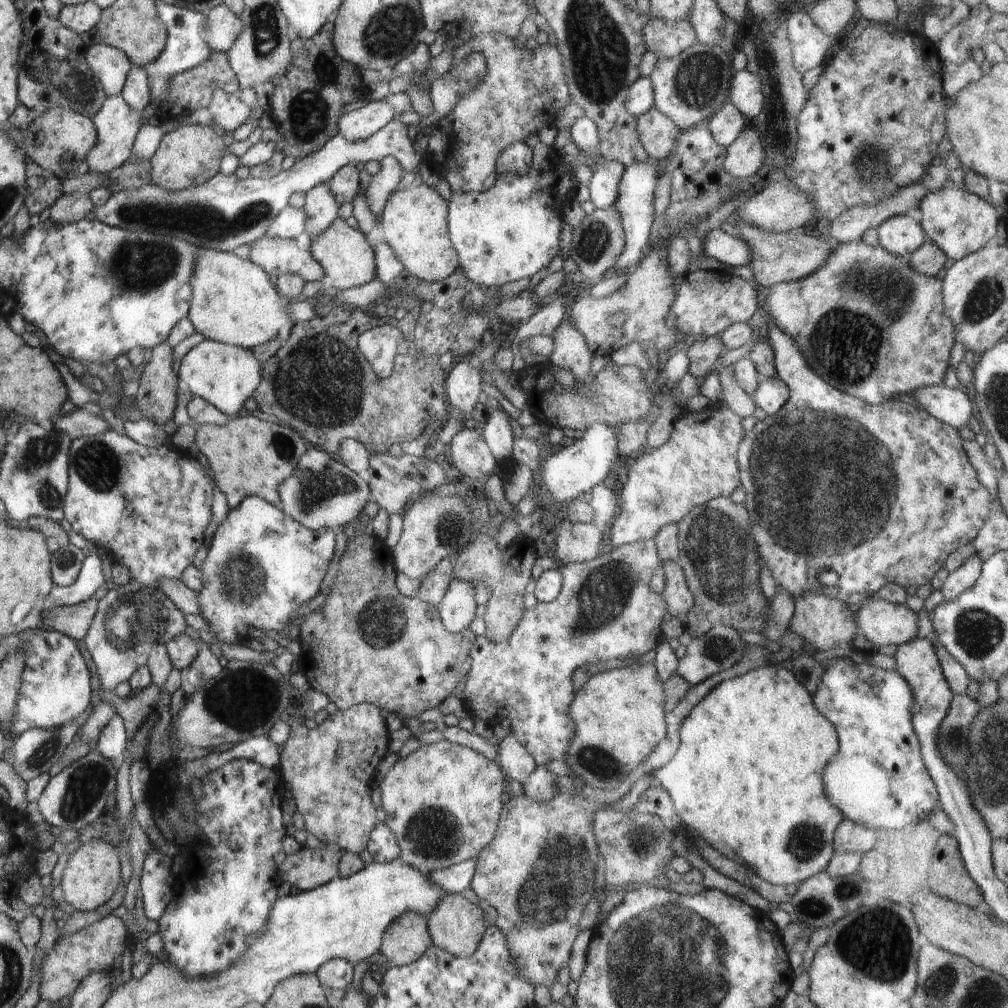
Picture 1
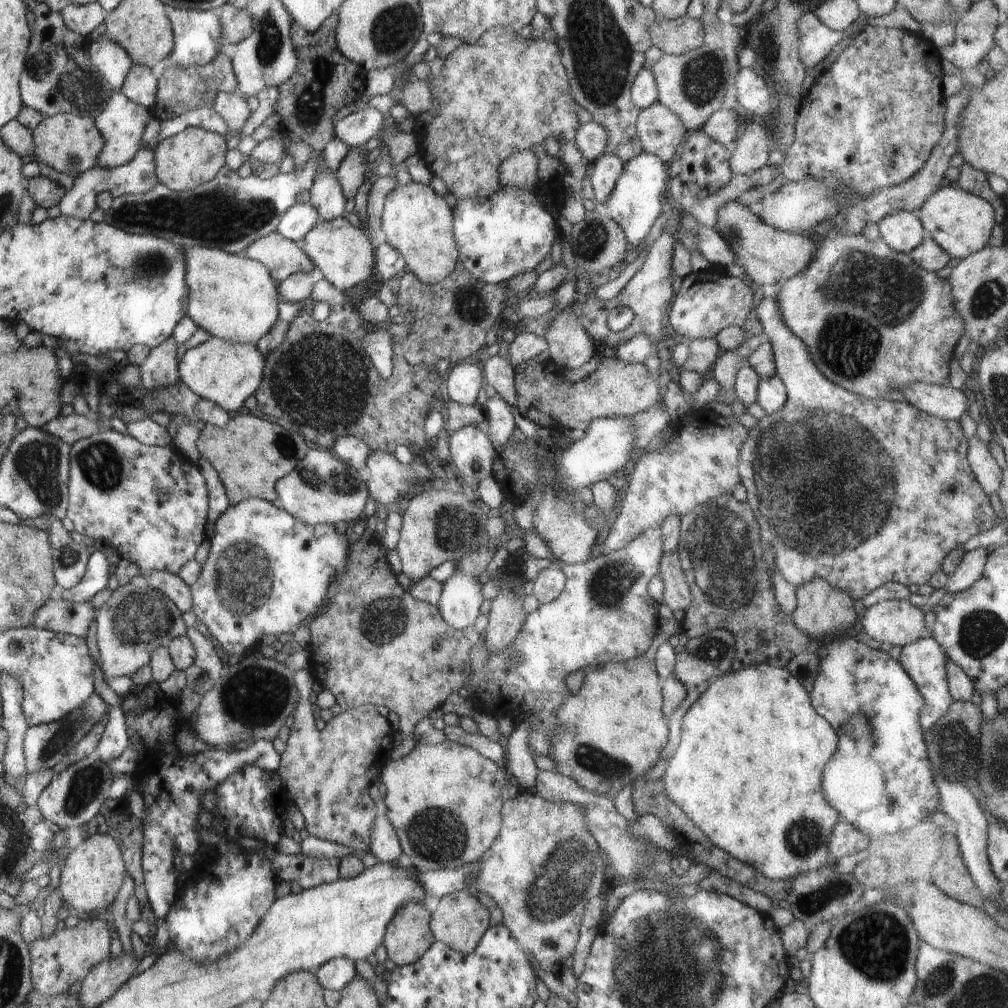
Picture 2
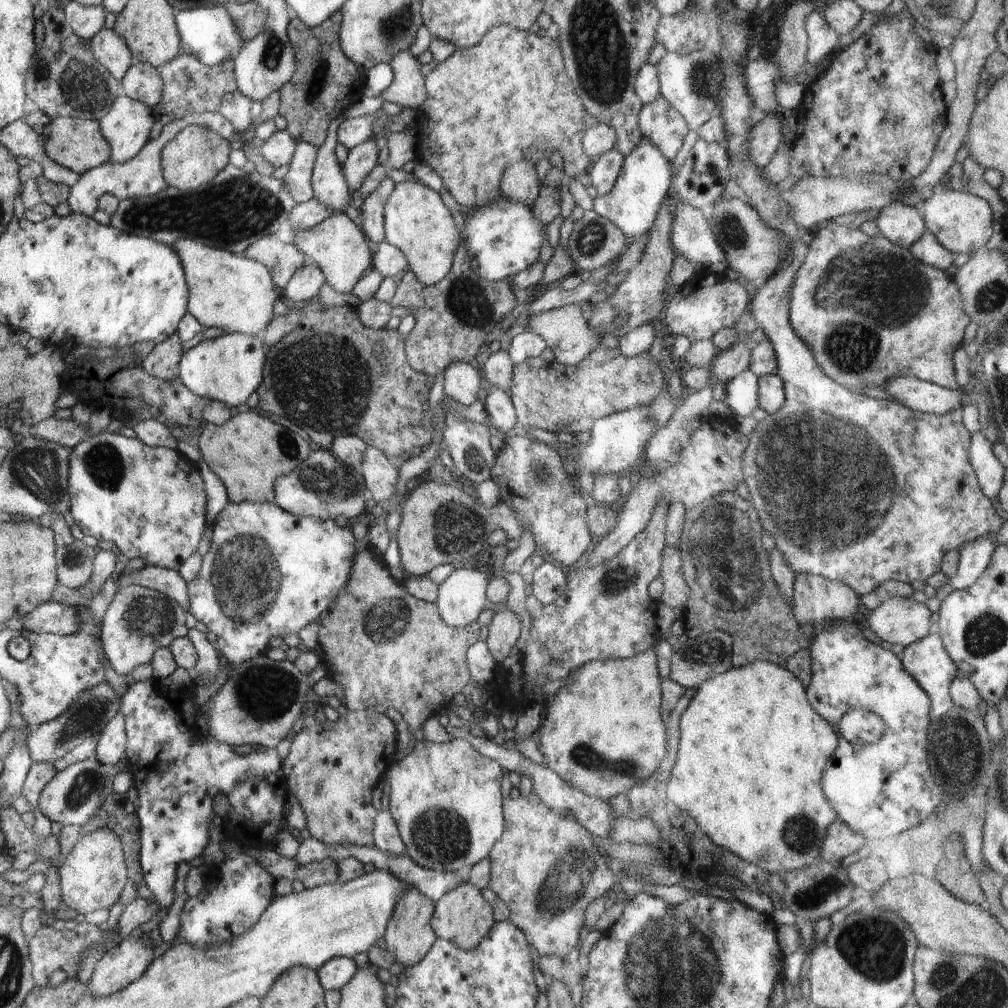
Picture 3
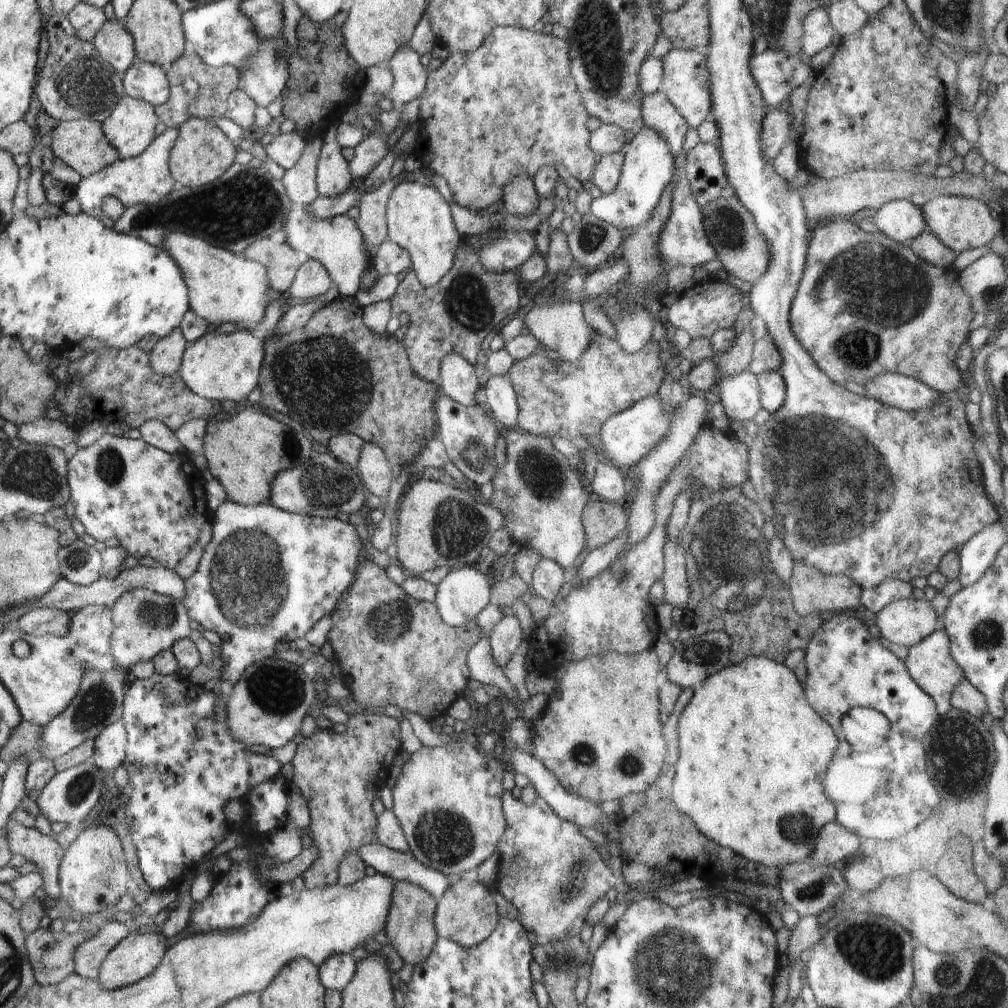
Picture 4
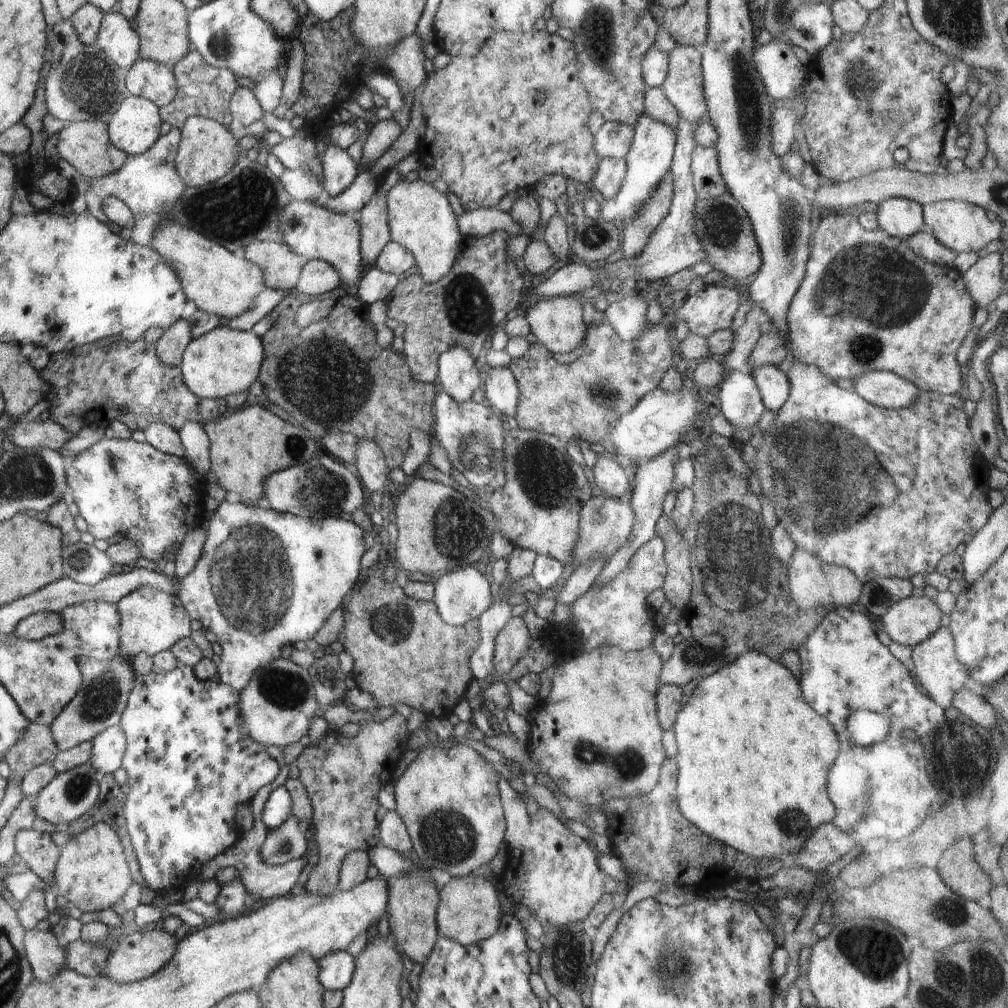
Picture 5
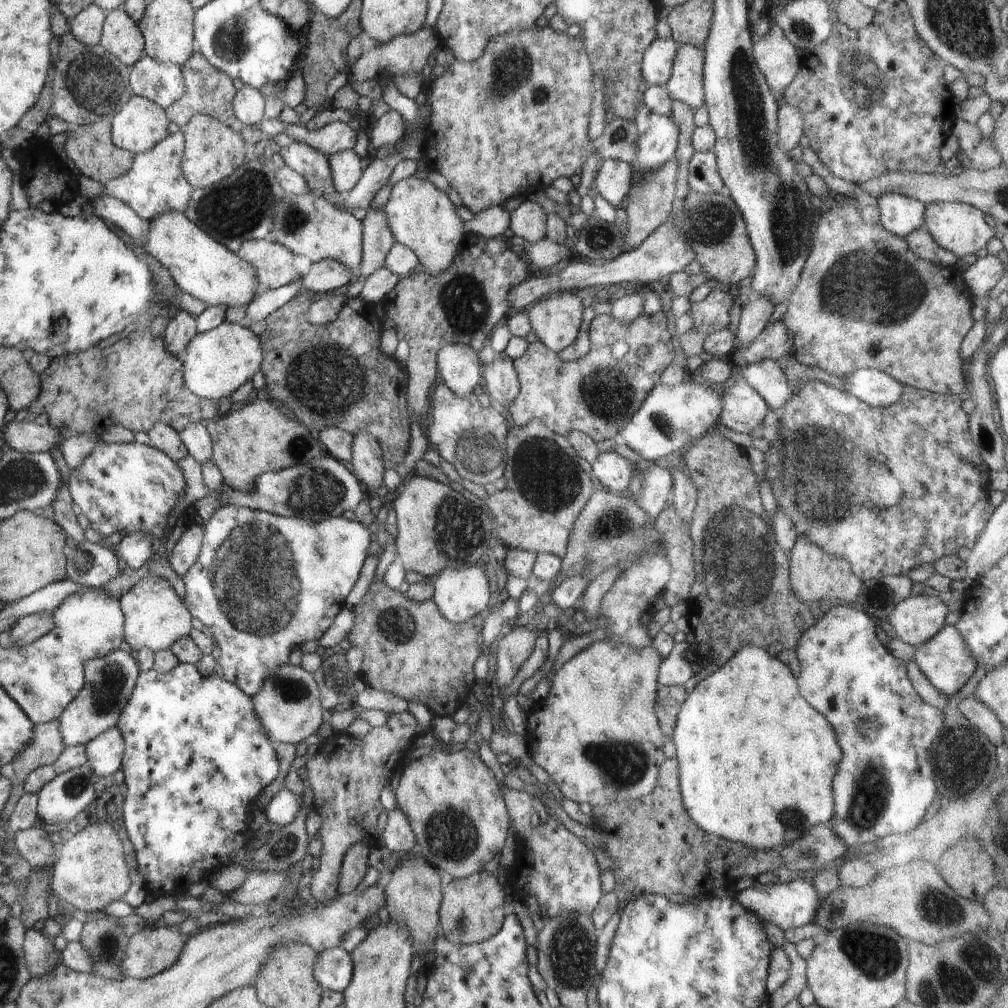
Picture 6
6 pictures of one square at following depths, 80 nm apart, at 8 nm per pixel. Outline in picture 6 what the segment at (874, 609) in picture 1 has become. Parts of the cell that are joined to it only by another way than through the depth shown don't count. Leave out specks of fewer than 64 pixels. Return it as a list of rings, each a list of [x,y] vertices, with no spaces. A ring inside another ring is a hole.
[[[911,594],[893,608],[888,619],[897,638],[919,648],[946,624],[949,612],[939,596]]]

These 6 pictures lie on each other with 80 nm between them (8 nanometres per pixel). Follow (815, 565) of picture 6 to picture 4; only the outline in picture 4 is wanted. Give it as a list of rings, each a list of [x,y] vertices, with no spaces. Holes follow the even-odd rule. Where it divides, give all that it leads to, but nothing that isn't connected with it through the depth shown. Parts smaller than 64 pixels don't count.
[[[796,561],[790,575],[788,588],[793,602],[793,610],[800,616],[820,614],[826,617],[842,611],[853,612],[861,605],[863,590],[852,578],[846,575],[823,573],[819,568]]]

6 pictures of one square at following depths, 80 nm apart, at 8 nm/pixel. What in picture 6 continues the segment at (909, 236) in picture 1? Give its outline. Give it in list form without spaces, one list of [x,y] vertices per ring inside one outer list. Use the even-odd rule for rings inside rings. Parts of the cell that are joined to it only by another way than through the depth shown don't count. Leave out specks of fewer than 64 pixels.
[[[885,192],[878,196],[880,224],[899,237],[924,227],[925,204],[900,193]]]

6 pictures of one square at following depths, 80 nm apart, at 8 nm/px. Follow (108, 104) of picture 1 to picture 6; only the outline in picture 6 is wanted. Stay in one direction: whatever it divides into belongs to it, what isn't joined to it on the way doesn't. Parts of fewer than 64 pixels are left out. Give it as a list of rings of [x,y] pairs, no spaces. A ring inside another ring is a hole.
[[[131,94],[122,110],[111,120],[111,139],[121,149],[145,153],[167,138],[165,109],[146,97]]]

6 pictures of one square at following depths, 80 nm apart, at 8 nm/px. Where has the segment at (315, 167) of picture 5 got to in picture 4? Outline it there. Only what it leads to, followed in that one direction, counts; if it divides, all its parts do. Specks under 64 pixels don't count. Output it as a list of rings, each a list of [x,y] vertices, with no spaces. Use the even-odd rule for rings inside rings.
[[[294,131],[293,133],[280,133],[275,136],[272,142],[265,146],[264,150],[266,150],[268,158],[287,170],[291,169],[301,159],[307,144],[308,141]]]

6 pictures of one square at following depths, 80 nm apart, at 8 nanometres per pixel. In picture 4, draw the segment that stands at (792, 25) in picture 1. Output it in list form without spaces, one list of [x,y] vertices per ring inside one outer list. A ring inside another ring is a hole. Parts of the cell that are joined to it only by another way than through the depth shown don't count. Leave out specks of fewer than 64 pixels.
[[[818,7],[803,18],[801,50],[808,56],[812,57],[832,42],[836,42],[836,37],[827,9]]]

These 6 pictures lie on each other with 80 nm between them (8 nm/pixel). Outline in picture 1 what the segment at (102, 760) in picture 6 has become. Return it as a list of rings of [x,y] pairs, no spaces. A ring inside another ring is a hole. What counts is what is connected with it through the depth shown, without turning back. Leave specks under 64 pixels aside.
[[[114,713],[100,733],[96,749],[111,761],[120,761],[123,757],[122,752],[129,744],[129,736],[124,725],[123,718],[118,713]]]

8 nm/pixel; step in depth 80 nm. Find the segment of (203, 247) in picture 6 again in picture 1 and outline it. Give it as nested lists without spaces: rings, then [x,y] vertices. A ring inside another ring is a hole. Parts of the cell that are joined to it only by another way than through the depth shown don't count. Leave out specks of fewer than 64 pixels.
[[[200,248],[198,259],[195,260],[191,287],[194,294],[191,296],[191,308],[188,316],[195,330],[206,339],[253,349],[259,344],[275,339],[275,336],[280,334],[280,328],[290,322],[286,312],[284,312],[282,296],[276,292],[276,287],[267,272],[249,258],[241,259],[231,252],[202,250]]]

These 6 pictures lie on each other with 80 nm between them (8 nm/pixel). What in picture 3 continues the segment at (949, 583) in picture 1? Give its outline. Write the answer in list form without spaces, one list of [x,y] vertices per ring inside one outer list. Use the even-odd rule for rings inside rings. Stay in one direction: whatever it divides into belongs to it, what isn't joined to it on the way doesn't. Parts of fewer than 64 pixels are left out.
[[[990,533],[963,546],[956,572],[949,578],[955,590],[971,587],[990,564],[992,553],[996,550],[996,533]]]

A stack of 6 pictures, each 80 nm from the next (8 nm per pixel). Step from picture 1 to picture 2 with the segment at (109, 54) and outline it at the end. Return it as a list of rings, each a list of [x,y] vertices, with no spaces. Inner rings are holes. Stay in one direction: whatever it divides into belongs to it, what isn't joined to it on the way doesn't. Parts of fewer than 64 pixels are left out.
[[[105,36],[101,40],[94,41],[90,49],[92,64],[115,91],[120,91],[134,66],[131,55]]]

